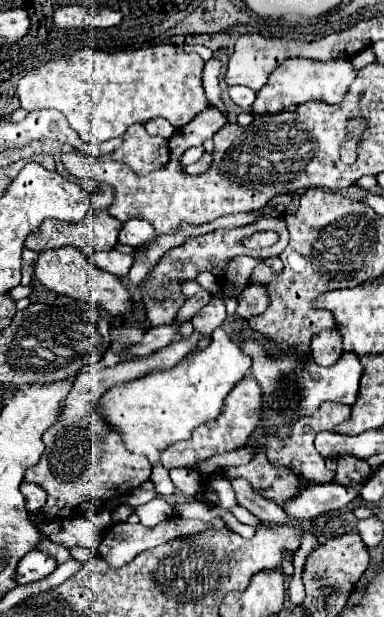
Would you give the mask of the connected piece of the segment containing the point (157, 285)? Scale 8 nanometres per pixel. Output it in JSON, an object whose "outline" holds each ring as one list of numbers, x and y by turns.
{"outline":[[270,217,270,231,276,231,280,237,278,237,278,243,274,243,272,247,266,247,266,249,246,249,244,247,244,239,254,235,256,231,262,231,260,229,260,223,250,223,250,225,244,225,244,227,236,227,236,229,216,229,212,233,206,233,206,235,200,235,200,237,190,237,186,243,170,249,158,263,156,267,148,273,146,281,144,281,144,289,142,289,142,301,144,301,144,309,146,309,146,317,150,321,150,325,166,325,166,323,174,323,176,319,176,313,178,309,182,307,182,301,186,301,186,297,182,295,180,291,180,283,184,279,196,279,198,273,202,271,210,271,214,273,216,277,222,277,224,275,224,269,226,269,226,263,232,259,232,257,238,257,238,255,250,255,250,257,258,257,258,259,266,259,266,257,274,257,274,255,280,255,282,249,288,245,288,229,286,229,286,223,282,217]]}

